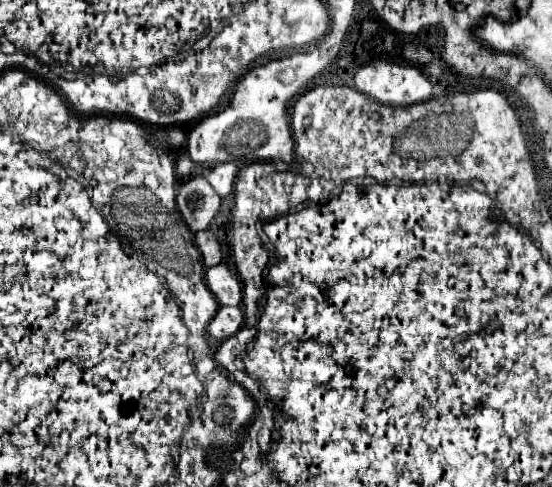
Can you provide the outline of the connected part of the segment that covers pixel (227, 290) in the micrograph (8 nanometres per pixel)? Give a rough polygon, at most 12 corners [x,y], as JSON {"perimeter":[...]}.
{"perimeter":[[229,266],[207,268],[221,306],[241,304],[241,280]]}

